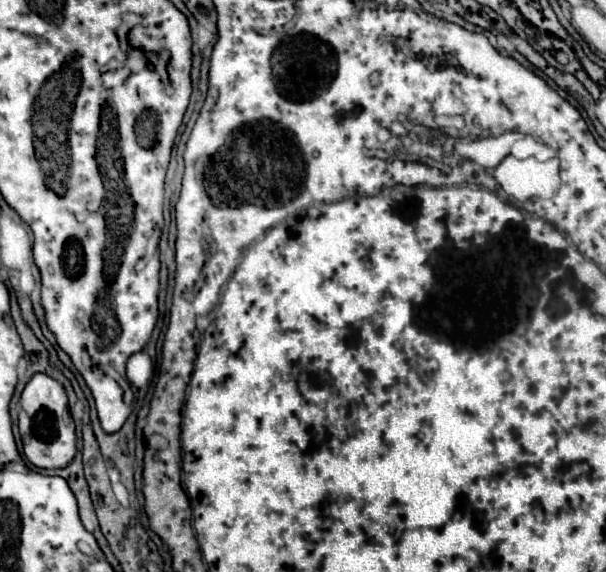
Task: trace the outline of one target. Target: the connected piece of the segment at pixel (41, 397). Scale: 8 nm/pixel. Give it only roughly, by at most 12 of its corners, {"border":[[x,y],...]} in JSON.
{"border":[[35,373],[23,389],[25,457],[45,469],[75,457],[63,385]]}

